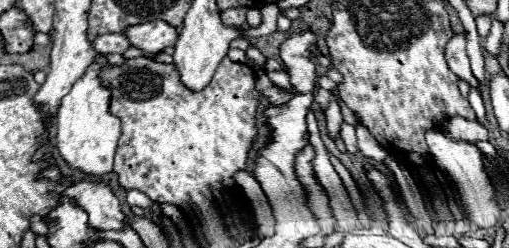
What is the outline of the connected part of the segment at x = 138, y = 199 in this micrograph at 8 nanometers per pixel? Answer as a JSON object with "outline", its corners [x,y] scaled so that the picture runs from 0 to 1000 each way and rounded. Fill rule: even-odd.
{"outline":[[[257,770],[257,778],[250,778],[250,810],[257,819],[257,827],[273,827],[273,835],[281,835],[289,859],[293,859],[293,835],[303,823],[285,778],[277,778],[277,770]]]}

